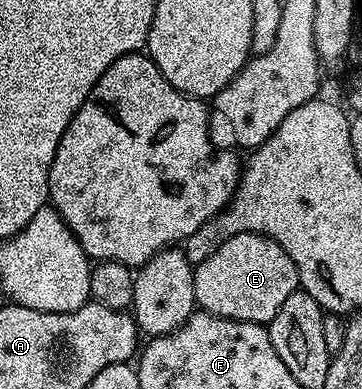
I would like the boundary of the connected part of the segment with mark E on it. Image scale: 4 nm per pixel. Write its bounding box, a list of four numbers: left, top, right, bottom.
[194,232,299,326]

